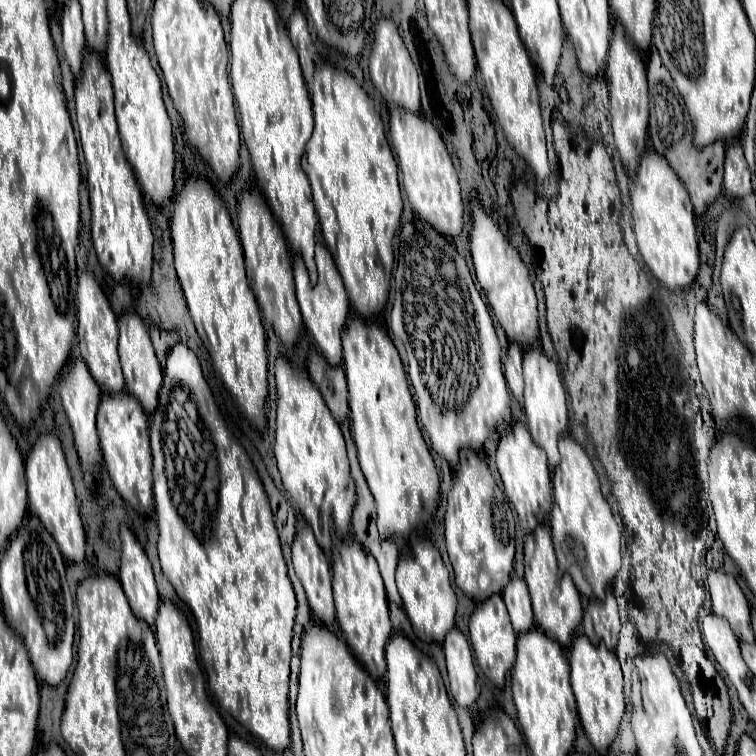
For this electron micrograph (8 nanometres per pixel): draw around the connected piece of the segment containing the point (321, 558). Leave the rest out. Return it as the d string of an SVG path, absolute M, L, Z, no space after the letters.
M307 522L301 524L293 540L293 566L299 580L303 582L315 618L331 628L331 624L335 622L335 608L331 596L331 566Z

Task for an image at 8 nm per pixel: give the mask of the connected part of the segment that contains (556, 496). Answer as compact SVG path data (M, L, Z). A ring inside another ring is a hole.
M569 434L559 438L561 460L553 474L553 508L551 530L557 552L557 562L563 572L569 572L577 590L587 598L605 598L605 588L613 582L621 568L621 528L613 518L611 506L601 494L601 484L591 464L589 454Z

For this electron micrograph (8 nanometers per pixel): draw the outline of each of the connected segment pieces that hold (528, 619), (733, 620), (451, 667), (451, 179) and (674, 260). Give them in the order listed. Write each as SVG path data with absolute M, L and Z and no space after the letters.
M513 574L509 584L503 590L503 600L507 604L515 632L521 634L529 630L533 626L533 612L531 612L531 598L529 598L525 580Z
M707 568L707 584L709 584L711 600L713 600L713 612L729 620L739 640L755 642L749 604L737 580L731 574Z
M453 628L443 642L443 650L447 658L451 696L459 706L469 708L471 704L477 702L481 688L477 682L479 676L475 670L473 652L465 634L459 628Z
M393 108L389 134L397 154L397 164L403 172L403 190L413 206L413 212L421 220L437 228L443 236L459 236L463 228L463 202L459 180L437 128L421 114L407 112L405 108Z
M647 150L639 160L635 188L631 194L631 214L639 252L655 278L669 290L689 286L699 270L693 204L675 170L653 150Z

